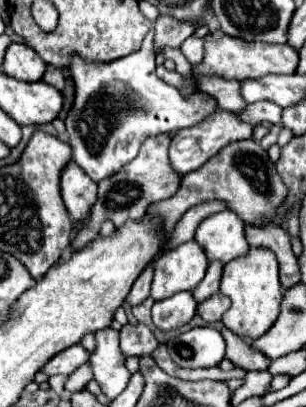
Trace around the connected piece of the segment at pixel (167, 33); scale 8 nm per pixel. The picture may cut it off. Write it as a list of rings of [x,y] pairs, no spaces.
[[[159,16],[155,22],[155,52],[159,52],[163,46],[179,48],[181,42],[193,34],[193,30],[195,26],[191,22]]]

